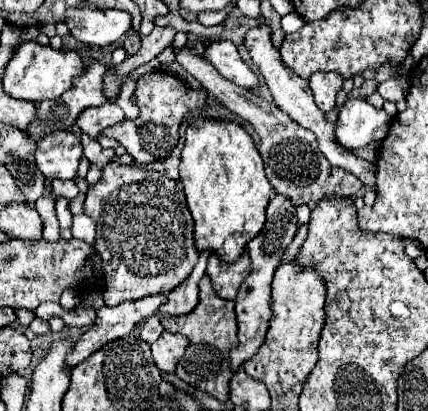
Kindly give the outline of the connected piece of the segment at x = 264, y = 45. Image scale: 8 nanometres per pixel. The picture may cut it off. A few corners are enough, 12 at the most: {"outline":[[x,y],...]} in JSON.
{"outline":[[264,22],[244,46],[274,104],[316,134],[332,166],[376,184],[376,166],[336,142],[336,114],[280,60]]}

